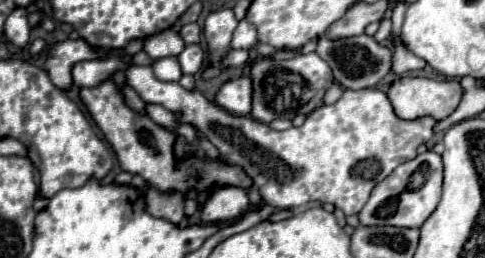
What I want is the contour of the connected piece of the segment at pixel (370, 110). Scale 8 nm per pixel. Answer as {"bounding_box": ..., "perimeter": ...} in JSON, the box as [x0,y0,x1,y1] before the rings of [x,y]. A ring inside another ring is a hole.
{"bounding_box":[125,66,433,216],"perimeter":[[[129,66],[125,78],[143,102],[165,106],[179,118],[179,124],[193,126],[225,160],[243,168],[257,184],[263,202],[275,208],[295,208],[319,200],[335,204],[347,216],[357,214],[369,200],[373,186],[399,164],[413,160],[417,148],[433,136],[433,118],[397,118],[385,92],[377,88],[345,90],[335,104],[313,110],[303,126],[277,132],[251,116],[235,116],[219,108],[199,90],[185,90],[177,82],[157,80],[151,66]]]}

